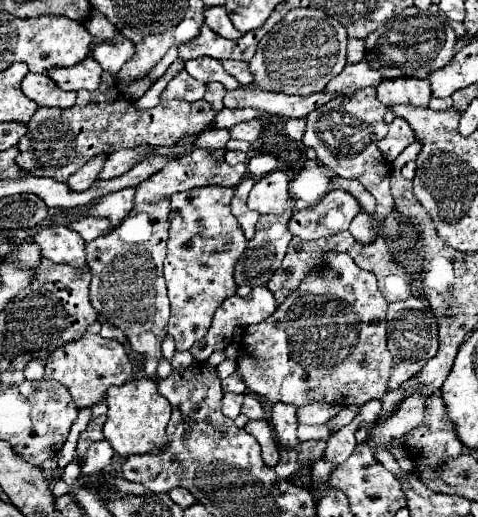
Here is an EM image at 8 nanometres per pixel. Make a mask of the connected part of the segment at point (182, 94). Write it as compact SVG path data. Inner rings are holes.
M187 71L177 73L163 91L163 99L197 101L197 99L203 99L203 95L205 95L205 83L193 79Z

